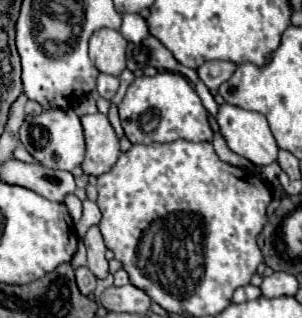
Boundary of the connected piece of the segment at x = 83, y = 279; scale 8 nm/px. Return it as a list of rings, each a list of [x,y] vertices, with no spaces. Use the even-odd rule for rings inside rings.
[[[82,266],[82,268],[76,270],[76,284],[78,284],[80,292],[82,292],[84,296],[88,296],[88,294],[92,294],[94,288],[96,288],[96,276],[94,276],[86,266]]]

